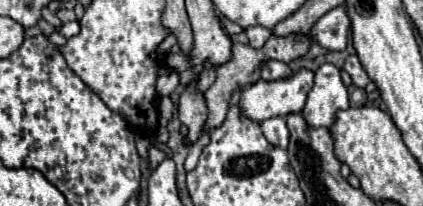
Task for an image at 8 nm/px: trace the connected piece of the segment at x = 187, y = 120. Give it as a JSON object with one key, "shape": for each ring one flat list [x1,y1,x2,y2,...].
{"shape":[[192,82,186,88,186,92,180,96,178,116,180,116,180,122,188,128,186,142,194,144,202,136,202,130,204,130,204,124,208,118,208,108,206,108,202,92,196,88,196,82]]}

